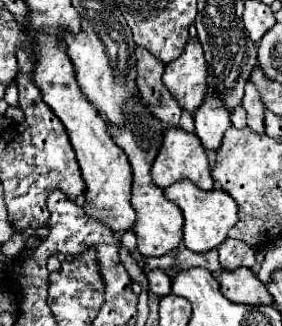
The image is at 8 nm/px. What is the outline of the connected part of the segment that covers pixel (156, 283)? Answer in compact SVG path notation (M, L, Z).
M151 270L147 272L147 280L149 280L149 290L155 292L157 296L165 296L171 292L171 280L169 276L165 276L163 270Z

